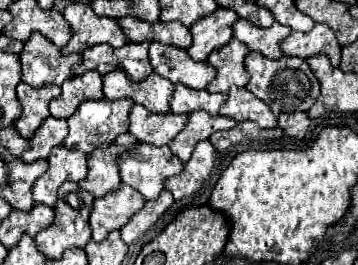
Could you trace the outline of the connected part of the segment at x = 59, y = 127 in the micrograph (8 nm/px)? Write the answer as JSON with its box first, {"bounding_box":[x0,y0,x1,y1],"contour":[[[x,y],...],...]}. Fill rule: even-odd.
{"bounding_box":[22,117,68,161],"contour":[[[56,117],[44,119],[40,129],[36,129],[36,135],[30,139],[30,149],[24,151],[22,159],[24,161],[46,159],[50,155],[52,147],[64,143],[66,135],[68,135],[66,119],[56,119]]]}

